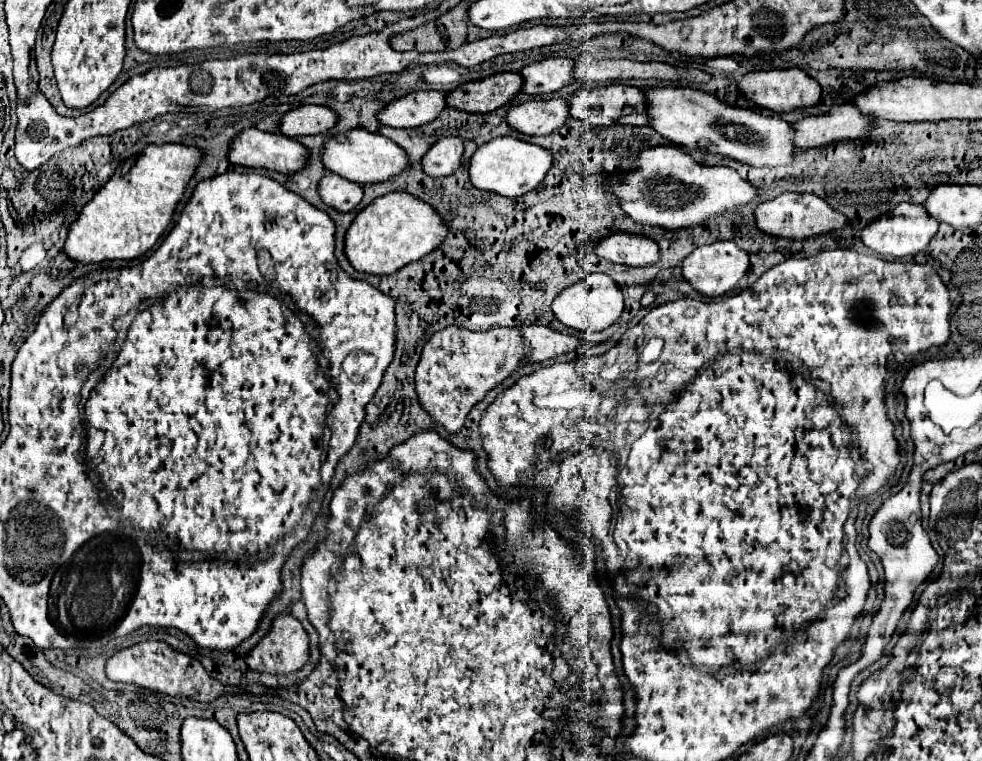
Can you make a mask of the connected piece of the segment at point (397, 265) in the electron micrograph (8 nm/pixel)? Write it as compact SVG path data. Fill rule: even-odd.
M388 193L374 199L352 221L344 237L344 253L356 271L390 275L438 249L446 233L440 215L428 203L422 203L408 193Z

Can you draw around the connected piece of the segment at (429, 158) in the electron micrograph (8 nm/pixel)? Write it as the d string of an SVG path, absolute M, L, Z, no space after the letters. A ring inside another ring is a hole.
M442 137L422 157L422 169L430 177L452 175L460 167L462 151L464 145L460 137Z

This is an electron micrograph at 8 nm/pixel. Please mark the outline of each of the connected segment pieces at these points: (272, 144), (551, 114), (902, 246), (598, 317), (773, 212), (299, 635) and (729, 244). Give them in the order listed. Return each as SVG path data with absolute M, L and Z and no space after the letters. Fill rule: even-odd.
M250 127L230 141L228 161L244 167L294 173L308 163L308 151L296 139Z
M536 99L512 105L506 113L506 123L524 135L550 135L568 117L568 103L564 99Z
M900 203L890 213L874 219L872 225L868 225L862 231L862 243L868 249L872 249L872 251L876 251L880 255L904 257L904 255L914 255L914 253L922 251L930 243L930 239L936 235L936 231L938 231L938 223L936 223L936 219L932 219L928 215L924 205Z
M592 273L582 281L574 283L572 287L566 287L564 291L560 291L560 295L556 295L552 303L552 311L560 323L572 329L578 329L582 333L596 333L596 331L608 329L624 311L622 289L608 275Z
M786 191L774 199L762 201L754 209L754 219L756 219L756 227L762 233L768 233L774 237L788 237L788 239L808 239L808 237L816 237L822 233L840 231L846 227L846 217L842 213L834 211L822 197L818 197L814 193Z
M280 613L274 617L268 633L254 645L248 655L246 663L250 669L260 673L272 673L272 675L286 675L302 669L308 663L308 635L300 621L292 617L292 613Z
M714 241L712 245L694 249L682 261L682 275L698 293L706 297L718 297L718 295L732 291L736 283L748 273L748 267L750 267L748 253L742 251L734 241Z

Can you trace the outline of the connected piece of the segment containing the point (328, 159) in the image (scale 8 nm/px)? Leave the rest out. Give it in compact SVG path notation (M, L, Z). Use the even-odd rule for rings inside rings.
M350 129L346 133L328 137L324 141L324 151L322 151L320 159L322 159L322 165L326 171L342 175L344 179L360 183L360 185L388 181L390 177L408 169L408 157L396 143L392 143L390 139L386 139L378 133L370 133L366 129Z

